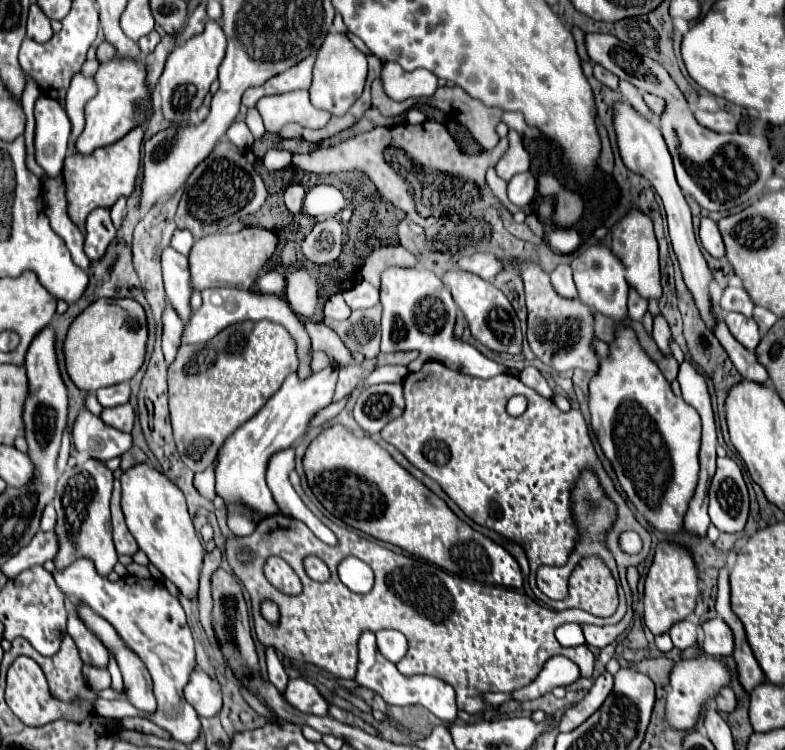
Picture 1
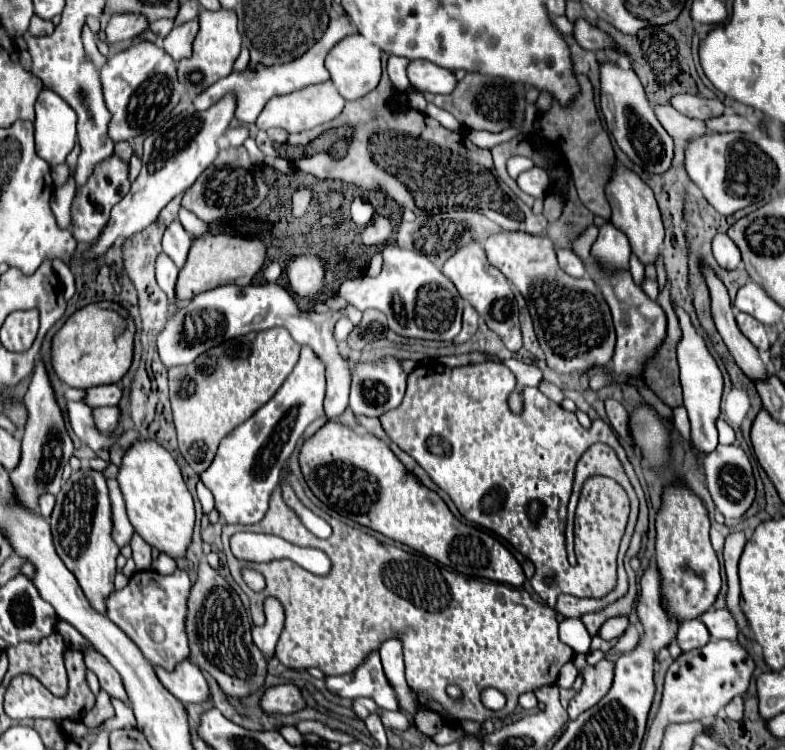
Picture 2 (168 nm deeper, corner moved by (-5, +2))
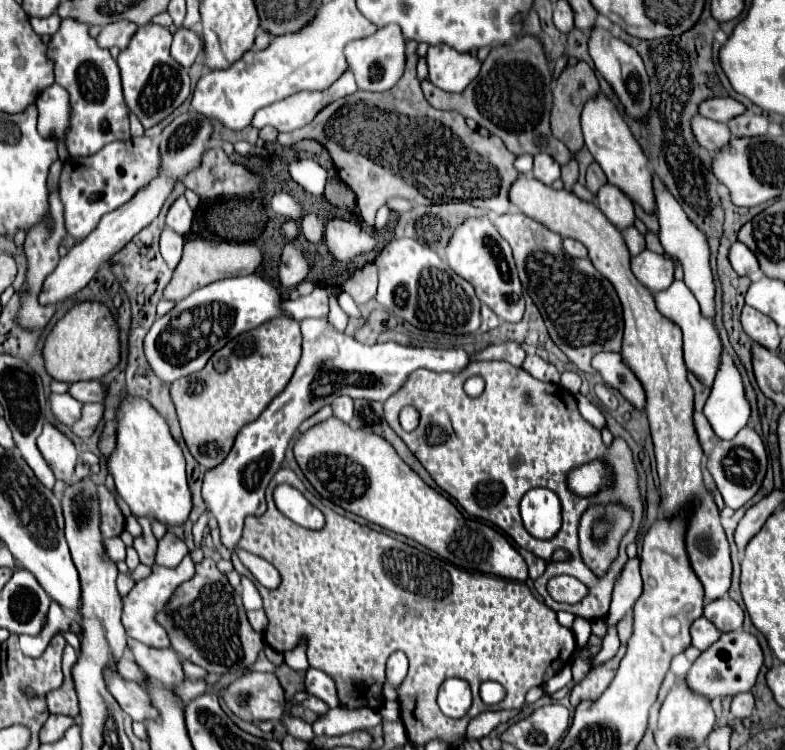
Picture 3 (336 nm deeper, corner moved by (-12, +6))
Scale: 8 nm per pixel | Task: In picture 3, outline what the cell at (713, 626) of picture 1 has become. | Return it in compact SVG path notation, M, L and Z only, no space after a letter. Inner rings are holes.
M723 596L723 598L717 598L713 602L707 602L705 604L705 610L703 610L705 618L709 618L721 632L731 632L731 630L739 630L743 626L743 610L741 606L729 598L729 596Z

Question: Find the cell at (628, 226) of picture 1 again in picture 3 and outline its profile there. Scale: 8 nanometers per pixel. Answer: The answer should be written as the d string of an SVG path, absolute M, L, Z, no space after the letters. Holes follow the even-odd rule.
M599 92L597 96L593 96L585 102L583 112L581 112L581 128L583 128L585 146L589 148L593 158L603 168L607 180L611 184L615 184L617 188L621 188L625 194L629 194L631 200L641 204L645 208L645 212L653 212L655 210L653 172L649 170L647 158L645 158L641 146L637 144L633 132L629 130L623 112L619 112L619 108L603 92Z

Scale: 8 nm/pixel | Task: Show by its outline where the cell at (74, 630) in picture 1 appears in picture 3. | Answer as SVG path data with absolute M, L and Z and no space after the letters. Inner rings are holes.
M117 672L117 676L109 678L109 692L119 702L123 712L129 714L135 722L147 722L147 720L159 718L159 712L151 704L149 694L133 682L125 682L119 672Z

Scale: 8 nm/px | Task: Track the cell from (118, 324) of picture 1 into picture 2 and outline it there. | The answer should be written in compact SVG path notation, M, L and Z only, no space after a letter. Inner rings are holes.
M94 302L74 312L52 340L52 364L58 378L74 388L120 382L134 360L134 322L116 302Z

